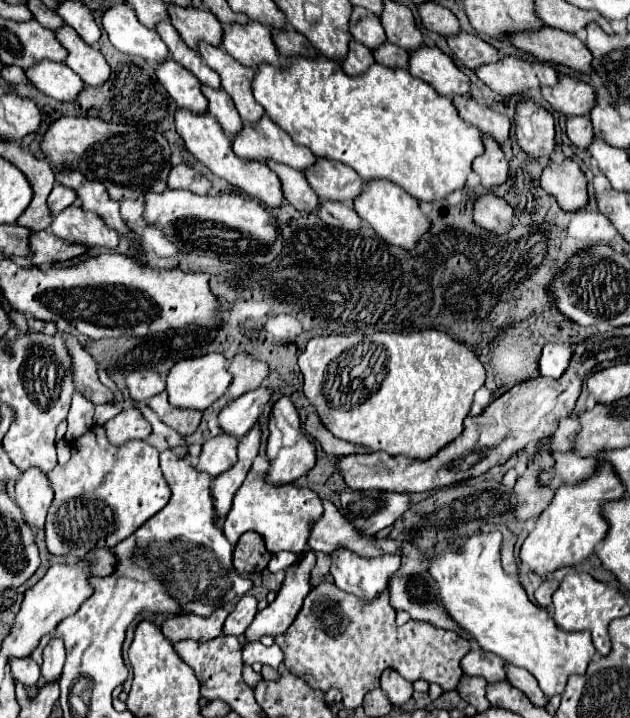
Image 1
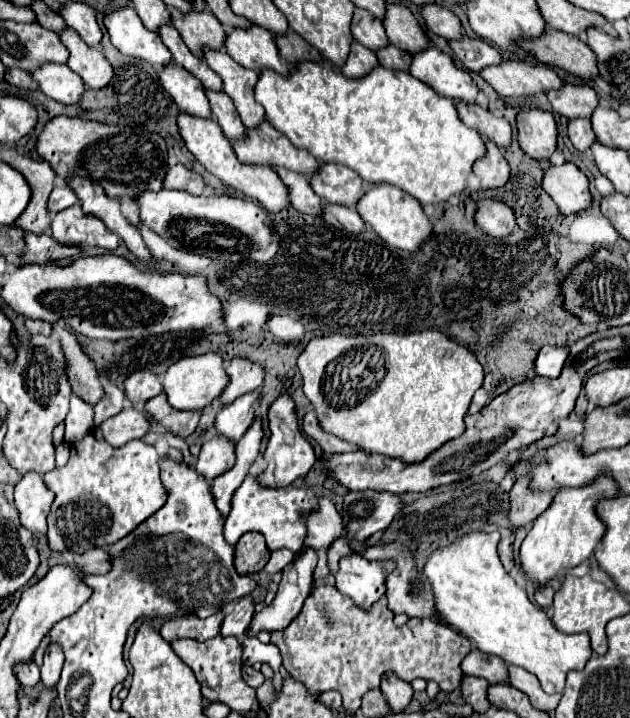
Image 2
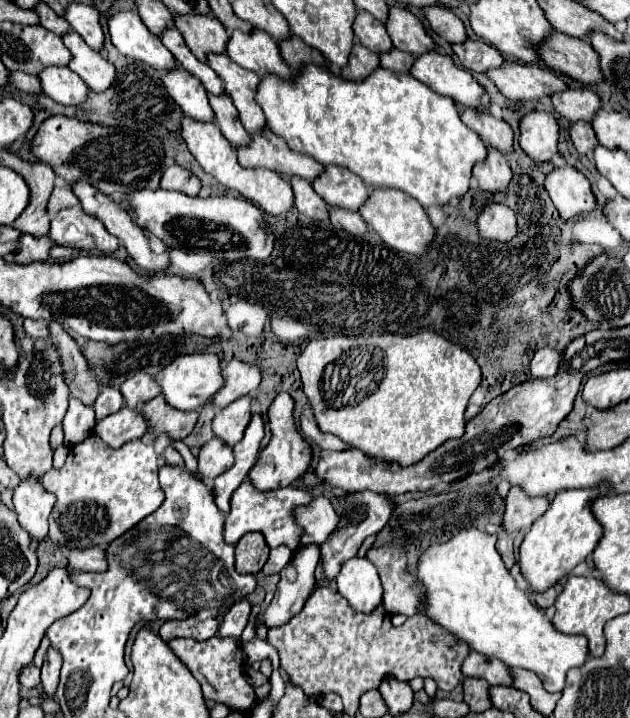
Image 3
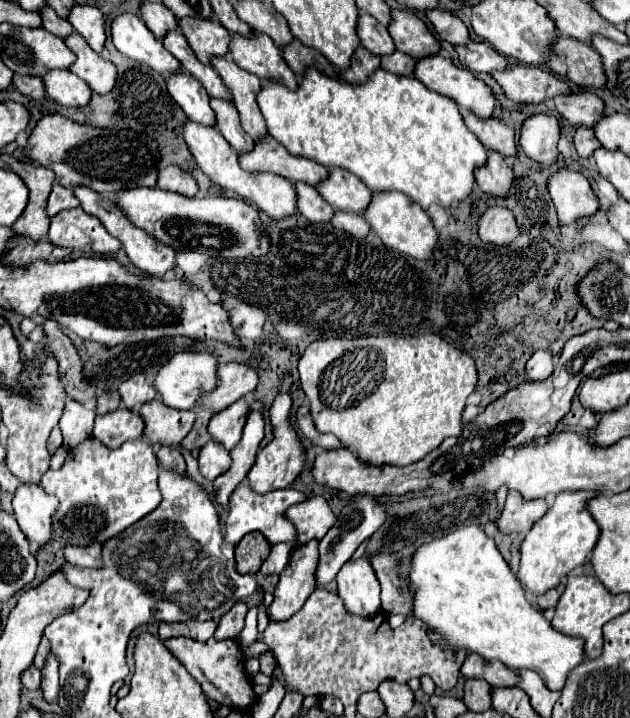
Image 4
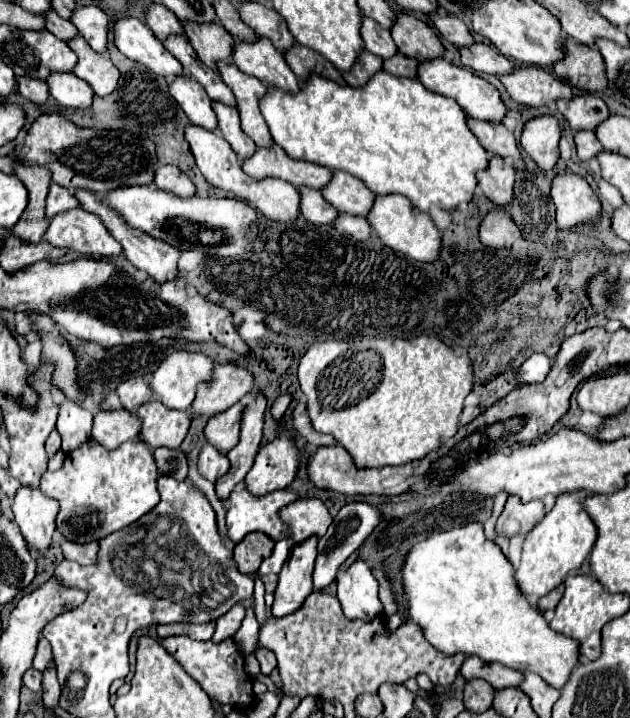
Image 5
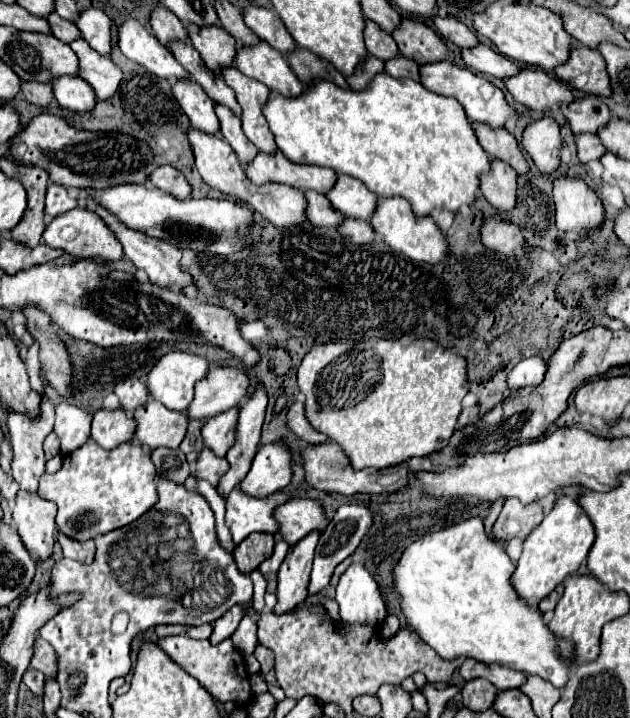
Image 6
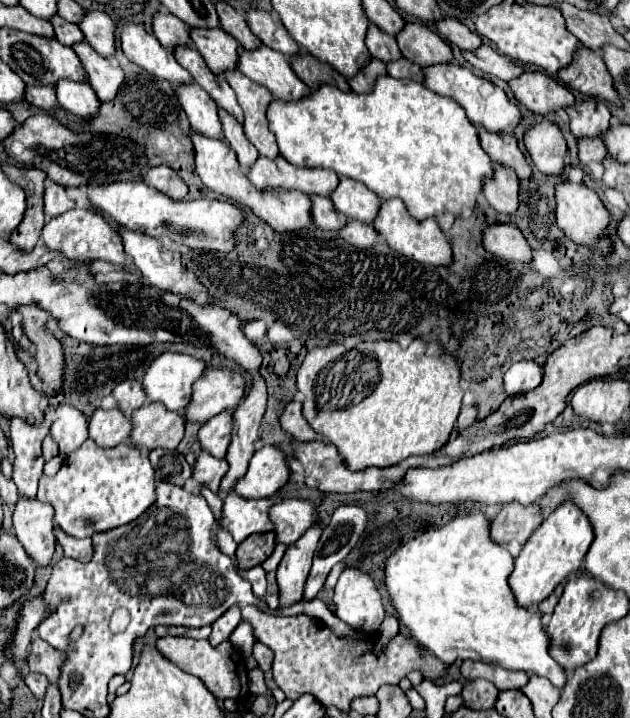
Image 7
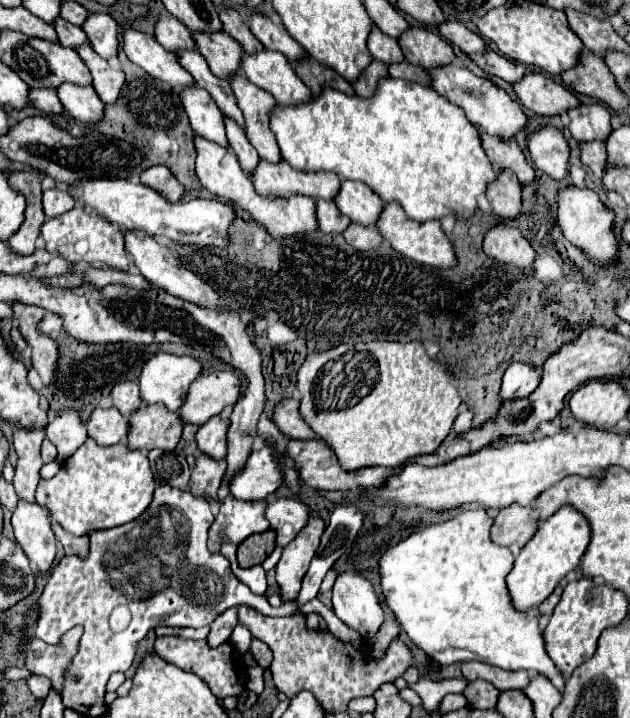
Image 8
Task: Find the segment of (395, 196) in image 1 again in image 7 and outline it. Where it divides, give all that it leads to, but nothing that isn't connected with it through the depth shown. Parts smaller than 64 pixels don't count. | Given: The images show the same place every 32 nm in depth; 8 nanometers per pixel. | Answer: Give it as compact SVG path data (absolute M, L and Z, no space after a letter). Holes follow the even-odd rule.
M382 200L378 216L372 224L374 224L376 232L388 242L388 246L392 250L396 250L396 252L400 252L400 254L404 254L416 262L442 266L442 264L450 264L450 260L452 260L450 242L442 234L442 230L438 228L438 222L434 218L412 220L412 216L408 216L408 208L404 208L402 200Z

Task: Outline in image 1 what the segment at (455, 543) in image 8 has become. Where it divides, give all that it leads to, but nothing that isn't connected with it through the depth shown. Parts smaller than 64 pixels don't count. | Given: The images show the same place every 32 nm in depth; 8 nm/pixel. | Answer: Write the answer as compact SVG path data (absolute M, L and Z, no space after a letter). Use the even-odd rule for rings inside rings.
M500 532L472 534L464 540L462 546L464 548L460 552L450 550L444 556L434 556L430 562L430 574L438 584L438 598L448 610L448 614L480 644L480 648L504 658L508 664L526 668L538 680L538 686L540 690L546 692L546 696L562 694L566 688L568 676L586 674L588 664L596 656L592 634L590 632L564 632L562 628L556 626L548 610L530 602L522 584L516 578L510 578L500 566L500 546L502 546Z

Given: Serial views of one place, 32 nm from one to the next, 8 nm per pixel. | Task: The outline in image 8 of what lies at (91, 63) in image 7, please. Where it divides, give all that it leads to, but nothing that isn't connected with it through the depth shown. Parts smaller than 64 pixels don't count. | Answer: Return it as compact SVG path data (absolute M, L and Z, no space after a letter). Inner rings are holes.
M90 44L80 46L76 52L88 66L92 74L92 88L96 90L100 100L104 100L104 104L114 104L124 84L124 72L120 68L112 68L102 56L96 56Z

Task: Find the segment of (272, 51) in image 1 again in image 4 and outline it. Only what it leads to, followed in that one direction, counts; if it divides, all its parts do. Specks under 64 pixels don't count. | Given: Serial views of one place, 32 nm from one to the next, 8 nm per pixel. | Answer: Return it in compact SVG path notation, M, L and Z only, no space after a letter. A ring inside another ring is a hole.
M254 32L252 38L236 34L232 36L228 52L240 68L256 74L260 80L274 78L288 88L296 88L296 76L288 64L284 64L282 52L270 36L264 36L262 32Z

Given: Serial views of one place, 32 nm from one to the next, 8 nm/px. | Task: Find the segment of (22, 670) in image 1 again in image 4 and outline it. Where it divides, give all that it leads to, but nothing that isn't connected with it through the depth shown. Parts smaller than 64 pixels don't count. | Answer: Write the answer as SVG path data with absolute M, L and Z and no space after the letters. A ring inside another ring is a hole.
M30 666L30 668L24 670L24 674L22 674L20 680L22 680L24 688L36 690L36 688L40 688L40 670L36 666Z

